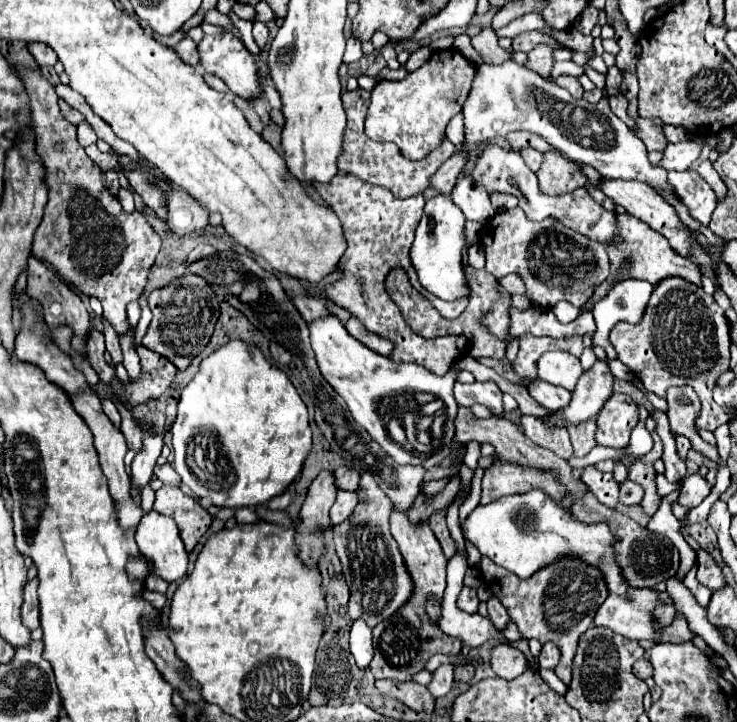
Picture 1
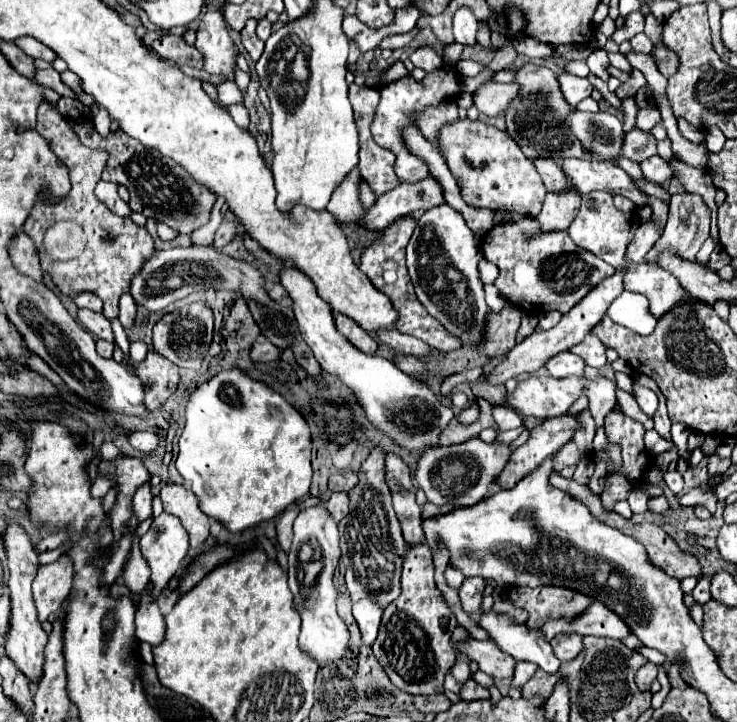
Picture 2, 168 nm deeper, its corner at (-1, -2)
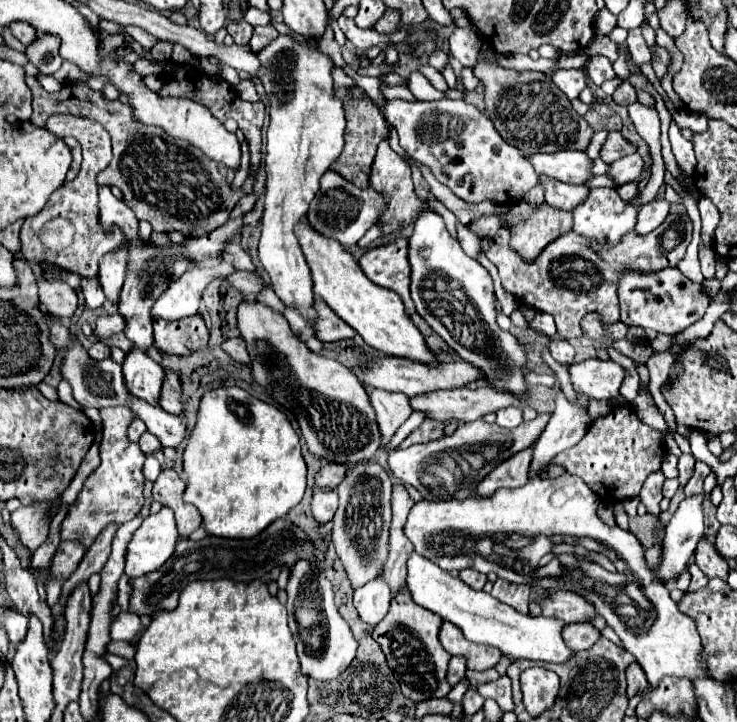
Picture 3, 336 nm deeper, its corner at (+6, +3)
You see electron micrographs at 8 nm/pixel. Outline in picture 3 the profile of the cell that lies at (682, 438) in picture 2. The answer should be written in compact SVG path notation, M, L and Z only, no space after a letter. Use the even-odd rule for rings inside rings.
M681 454L679 456L679 482L681 482L681 486L685 486L687 480L691 478L693 466L695 466L695 458L691 454Z

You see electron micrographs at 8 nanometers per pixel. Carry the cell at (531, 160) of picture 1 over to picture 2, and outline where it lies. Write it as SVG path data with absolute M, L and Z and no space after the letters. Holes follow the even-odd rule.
M534 159L534 165L536 165L538 173L542 175L542 181L548 191L564 193L570 189L570 183L566 181L560 165L554 159Z

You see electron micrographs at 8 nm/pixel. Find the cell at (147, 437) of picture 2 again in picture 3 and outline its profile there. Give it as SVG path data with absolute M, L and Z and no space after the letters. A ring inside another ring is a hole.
M145 432L145 434L141 436L141 440L139 440L139 446L141 446L141 450L143 450L145 454L151 454L151 452L155 452L161 444L159 444L159 440L157 440L153 434Z

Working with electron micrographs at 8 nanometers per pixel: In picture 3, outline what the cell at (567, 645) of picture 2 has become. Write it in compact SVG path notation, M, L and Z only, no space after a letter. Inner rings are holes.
M567 624L563 628L561 636L563 636L567 648L577 652L577 650L589 650L589 646L593 646L593 642L597 642L601 632L595 630L591 624Z

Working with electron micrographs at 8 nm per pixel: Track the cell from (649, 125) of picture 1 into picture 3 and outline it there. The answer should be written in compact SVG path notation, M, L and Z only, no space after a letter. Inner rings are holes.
M611 132L607 142L601 148L601 158L609 164L609 162L615 162L633 152L637 152L637 146L633 146L629 140L625 140L621 132Z

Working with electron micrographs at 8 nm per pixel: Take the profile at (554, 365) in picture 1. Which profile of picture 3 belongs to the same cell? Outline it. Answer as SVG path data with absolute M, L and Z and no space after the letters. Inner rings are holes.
M553 340L551 346L549 346L549 352L551 352L551 356L557 362L561 362L561 364L573 364L575 350L573 350L573 346L567 340Z

